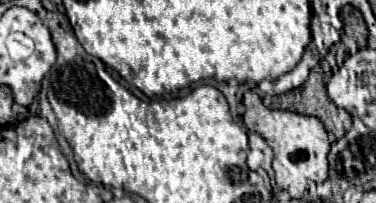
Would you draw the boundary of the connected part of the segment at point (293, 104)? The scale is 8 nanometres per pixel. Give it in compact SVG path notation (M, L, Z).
M315 66L309 72L309 78L303 86L279 96L279 102L275 96L271 100L271 108L315 116L321 120L329 134L341 138L351 128L351 116L330 100L323 80L323 72L317 70L321 70L321 66Z

